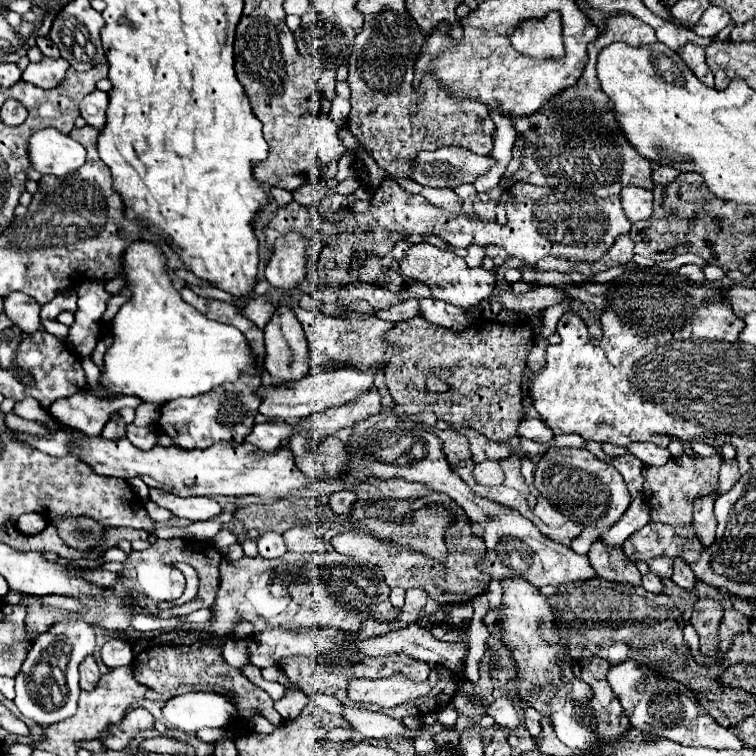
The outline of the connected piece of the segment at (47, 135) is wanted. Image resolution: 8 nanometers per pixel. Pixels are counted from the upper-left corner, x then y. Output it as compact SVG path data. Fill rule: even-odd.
M46 128L30 138L28 158L32 168L40 174L66 176L84 164L86 150L80 142L56 128Z

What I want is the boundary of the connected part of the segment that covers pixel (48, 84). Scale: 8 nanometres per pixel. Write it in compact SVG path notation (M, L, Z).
M44 58L42 62L28 64L28 68L22 72L22 80L28 84L34 84L38 88L50 90L64 80L64 74L68 70L68 62L62 58Z

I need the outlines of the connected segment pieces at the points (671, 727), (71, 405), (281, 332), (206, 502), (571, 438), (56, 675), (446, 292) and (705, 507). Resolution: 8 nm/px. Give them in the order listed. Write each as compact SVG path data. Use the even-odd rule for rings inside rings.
M626 660L622 664L614 664L608 670L608 684L612 692L620 700L624 714L628 716L630 724L642 732L652 732L664 738L670 738L684 746L704 746L716 750L740 750L742 742L726 728L722 728L696 700L690 688L676 680L658 678L646 666L638 664L636 660Z
M82 390L74 396L56 400L56 420L68 428L84 432L86 436L100 436L104 424L116 410L122 406L136 408L138 404L138 398L122 396L114 400L100 400L98 396L92 396L92 392Z
M286 304L280 306L280 310L274 314L270 322L272 324L264 328L264 342L266 342L266 364L264 366L272 380L272 386L302 380L306 372L310 370L310 342L308 342L308 336L302 324L298 322L298 318L292 314L292 310Z
M156 488L150 490L150 500L156 502L160 508L170 510L174 516L192 522L210 520L222 512L222 508L212 498L180 498Z
M556 432L554 434L554 440L550 446L576 446L576 448L588 448L586 440L580 436L580 434L562 434L562 432Z
M62 620L52 630L38 636L38 640L30 646L28 656L18 672L16 680L16 698L14 704L18 710L30 720L49 726L70 718L76 712L76 702L80 694L78 686L78 666L80 662L92 654L96 646L96 632L90 624L78 620Z
M420 242L406 252L406 256L400 260L400 272L406 280L426 284L432 290L434 298L464 308L472 308L484 302L496 286L496 278L492 272L484 268L468 268L466 262L452 250L440 250L428 242Z
M704 496L694 502L694 520L692 526L696 526L696 538L704 548L712 546L714 542L714 530L716 530L716 518L714 518L714 496Z

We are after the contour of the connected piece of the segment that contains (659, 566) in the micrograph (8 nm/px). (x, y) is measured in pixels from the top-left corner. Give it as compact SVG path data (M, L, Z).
M666 556L648 560L648 566L650 566L650 572L654 572L660 578L670 578L670 574L672 574L672 564L670 564L670 558L666 558Z

